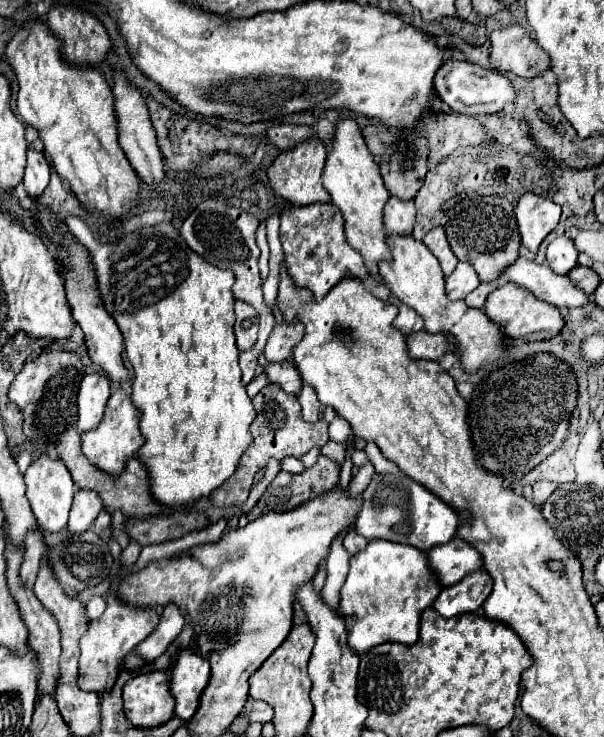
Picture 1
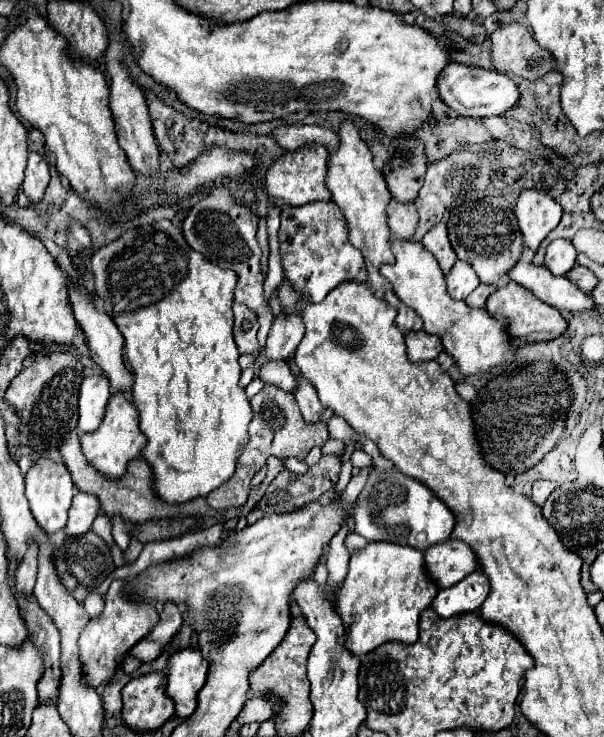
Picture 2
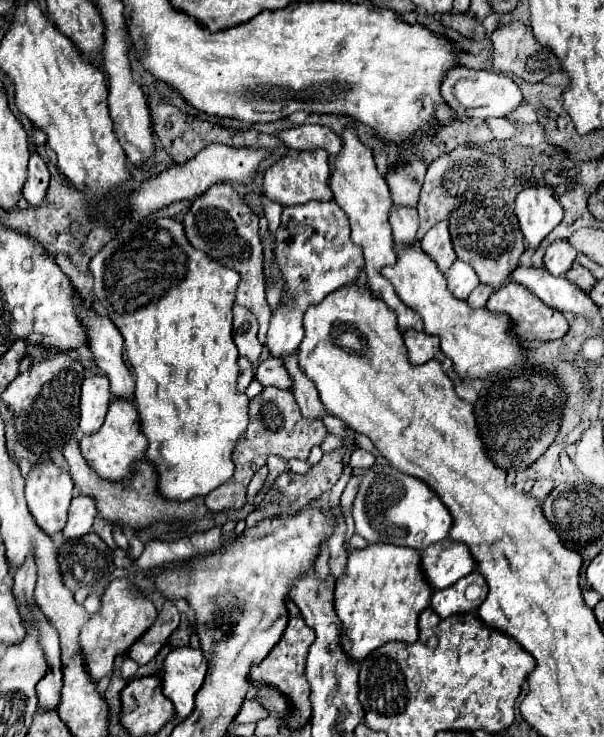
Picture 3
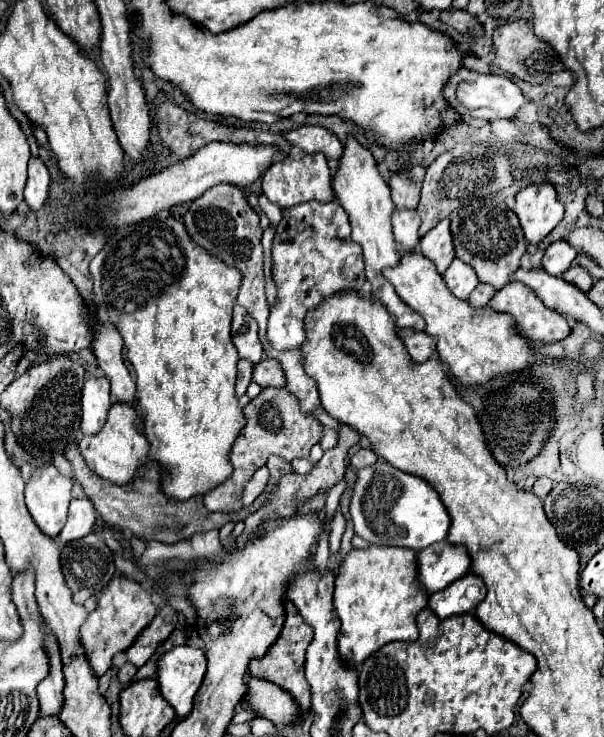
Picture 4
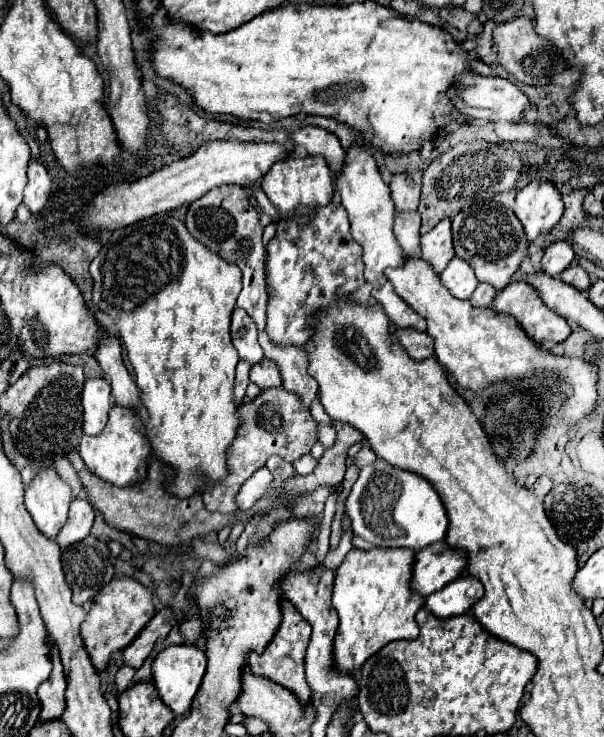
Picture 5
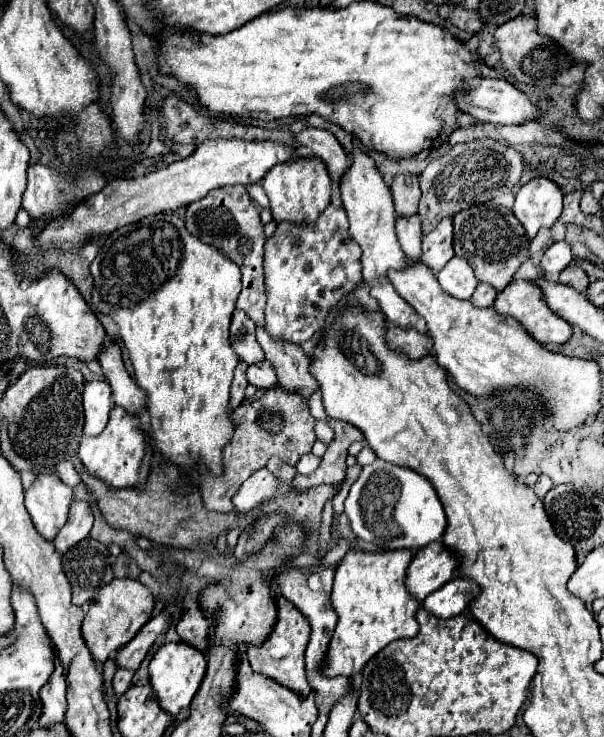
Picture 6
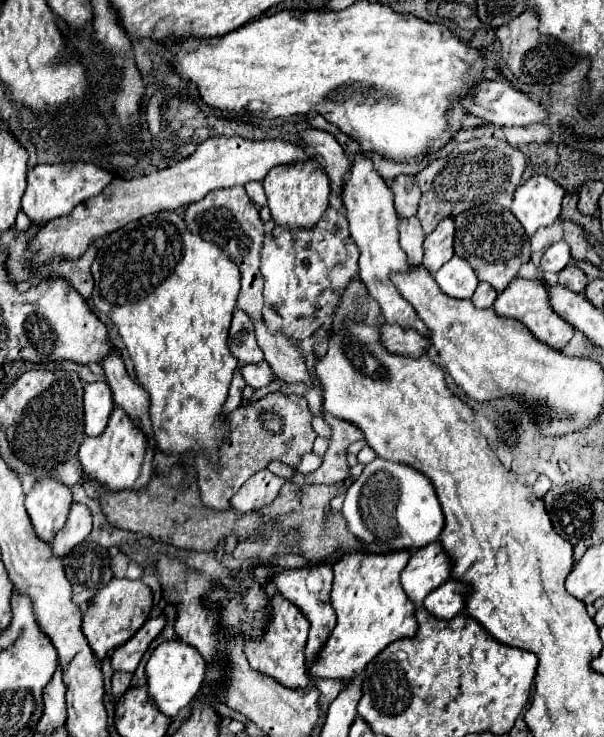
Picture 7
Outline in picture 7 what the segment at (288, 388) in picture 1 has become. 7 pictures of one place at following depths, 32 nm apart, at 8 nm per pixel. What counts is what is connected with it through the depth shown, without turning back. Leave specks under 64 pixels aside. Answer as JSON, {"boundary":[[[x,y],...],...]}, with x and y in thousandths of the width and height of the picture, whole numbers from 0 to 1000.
{"boundary":[[[427,491],[427,494],[411,494],[401,499],[404,516],[417,524],[417,526],[437,526],[444,521],[450,521],[450,499],[444,499],[444,491]]]}

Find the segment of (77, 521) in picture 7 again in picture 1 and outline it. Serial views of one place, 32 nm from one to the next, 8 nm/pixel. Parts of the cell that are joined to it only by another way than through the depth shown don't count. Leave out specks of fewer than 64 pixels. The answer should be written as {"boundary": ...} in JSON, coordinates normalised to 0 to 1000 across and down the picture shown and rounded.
{"boundary":[[[129,665],[123,670],[123,684],[116,692],[116,706],[113,706],[113,722],[132,725],[142,722],[159,700],[166,697],[166,692],[172,689],[172,684],[166,681],[166,673],[152,665]]]}

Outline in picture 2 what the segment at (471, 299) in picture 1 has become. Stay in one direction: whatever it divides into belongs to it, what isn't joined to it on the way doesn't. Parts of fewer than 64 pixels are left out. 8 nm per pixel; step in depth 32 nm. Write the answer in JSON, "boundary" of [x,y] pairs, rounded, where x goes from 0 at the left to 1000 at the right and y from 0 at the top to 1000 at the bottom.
{"boundary":[[[795,385],[785,396],[778,396],[778,402],[772,404],[772,412],[775,412],[778,418],[801,418],[805,404],[808,404],[818,393],[821,393],[821,388],[815,388],[815,385]]]}

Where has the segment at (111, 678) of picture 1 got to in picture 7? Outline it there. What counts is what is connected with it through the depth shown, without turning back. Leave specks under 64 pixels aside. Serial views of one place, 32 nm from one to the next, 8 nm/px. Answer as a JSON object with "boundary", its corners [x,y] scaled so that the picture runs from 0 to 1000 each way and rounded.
{"boundary":[[[185,784],[182,792],[166,798],[166,803],[149,814],[146,828],[139,830],[136,858],[162,896],[172,896],[185,882],[192,882],[202,871],[212,871],[219,860],[232,855],[232,849],[245,841],[252,828],[252,803],[232,787],[212,784]]]}

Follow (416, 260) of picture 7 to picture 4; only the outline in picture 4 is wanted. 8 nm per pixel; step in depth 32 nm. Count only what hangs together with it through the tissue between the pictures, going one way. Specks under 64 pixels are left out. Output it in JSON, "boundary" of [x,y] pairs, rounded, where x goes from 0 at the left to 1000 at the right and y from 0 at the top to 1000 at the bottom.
{"boundary":[[[659,285],[649,288],[649,309],[652,309],[652,326],[662,331],[672,342],[692,339],[692,309],[695,309],[695,293],[689,285]]]}

